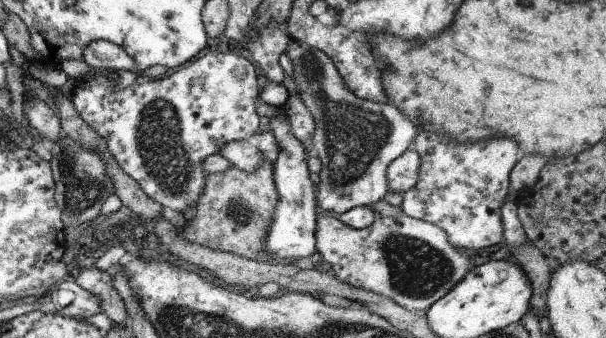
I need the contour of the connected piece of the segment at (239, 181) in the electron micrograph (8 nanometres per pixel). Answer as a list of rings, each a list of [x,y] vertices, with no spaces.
[[[264,153],[266,157],[259,163],[259,167],[253,173],[247,173],[231,166],[227,171],[219,173],[210,173],[205,176],[205,185],[203,191],[197,199],[195,205],[195,215],[193,219],[186,222],[182,228],[177,228],[177,237],[189,241],[189,243],[199,243],[203,247],[221,252],[229,252],[245,259],[268,263],[270,266],[277,265],[283,261],[279,257],[271,257],[263,253],[263,241],[267,237],[267,229],[271,225],[271,215],[277,203],[277,191],[275,191],[273,181],[272,156]]]

